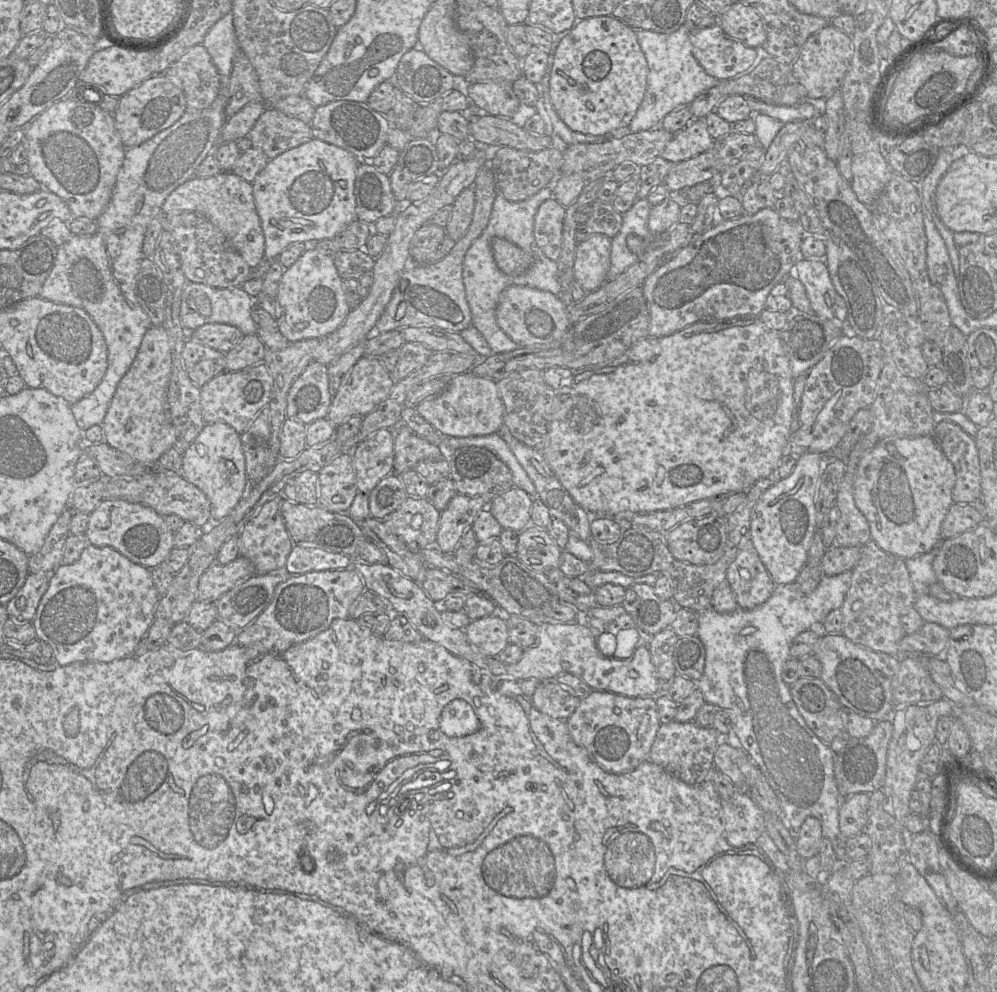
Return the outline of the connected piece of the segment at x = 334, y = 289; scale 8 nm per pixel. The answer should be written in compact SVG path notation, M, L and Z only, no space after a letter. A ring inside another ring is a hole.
M308 245L294 264L285 268L276 298L283 310L278 328L289 342L322 338L332 333L350 311L333 257L312 245Z

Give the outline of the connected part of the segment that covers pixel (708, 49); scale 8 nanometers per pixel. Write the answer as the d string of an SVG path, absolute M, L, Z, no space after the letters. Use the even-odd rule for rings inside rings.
M717 23L711 27L691 33L689 40L693 57L708 75L719 81L731 79L752 70L761 54L761 49L750 48L725 34Z

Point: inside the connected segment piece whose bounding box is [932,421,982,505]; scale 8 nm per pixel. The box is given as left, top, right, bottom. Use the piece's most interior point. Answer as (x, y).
(960, 448)

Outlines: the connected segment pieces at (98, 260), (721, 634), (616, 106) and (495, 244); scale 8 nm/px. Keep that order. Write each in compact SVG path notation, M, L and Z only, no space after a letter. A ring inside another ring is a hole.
M232 12L227 13L225 16L223 16L220 20L218 20L211 27L211 29L205 35L205 38L202 42L202 45L206 48L207 52L209 53L209 55L212 59L212 62L214 63L214 65L218 71L218 74L220 77L220 92L219 92L219 94L217 95L217 97L215 98L215 100L213 101L213 103L209 107L204 108L204 109L200 109L200 110L186 110L185 113L181 116L181 118L179 120L177 120L172 126L162 130L161 132L154 135L152 138L144 141L143 143L141 143L137 146L134 146L131 148L126 148L125 158L124 158L123 164L119 170L117 180L116 180L115 186L113 188L113 192L112 192L112 196L111 196L111 199L109 201L109 204L107 205L105 210L95 220L96 224L97 224L96 232L90 236L80 236L80 235L71 234L71 236L62 245L60 245L58 247L57 256L56 256L56 260L55 260L53 269L52 269L50 275L48 276L48 278L46 279L46 281L45 281L45 283L44 283L44 285L43 285L39 295L38 295L39 297L41 297L44 300L48 300L48 301L55 302L55 303L61 303L61 304L65 304L65 305L70 305L70 306L75 306L75 307L79 307L79 308L84 309L90 315L90 317L93 319L95 324L98 326L98 328L102 332L106 346L107 346L107 369L106 369L106 372L105 372L103 379L101 380L101 382L99 383L99 385L96 387L96 389L93 392L91 392L87 396L81 398L80 400L78 400L77 402L75 402L74 404L71 405L71 409L72 409L73 415L75 417L75 420L77 422L77 425L81 429L82 432L85 432L86 430L88 430L90 427L92 427L94 425L101 425L102 424L120 380L123 378L123 376L126 374L126 372L131 367L131 365L132 365L132 363L133 363L133 361L134 361L134 359L138 353L139 347L141 345L141 342L142 342L142 339L143 339L145 333L152 326L150 318L148 317L146 312L140 306L140 304L139 304L139 302L135 296L135 293L134 293L135 278L136 278L137 273L138 273L139 268L140 268L140 262L144 257L144 254L142 251L142 245L143 245L144 235L145 235L145 231L147 229L147 226L151 222L152 219L154 219L155 217L157 217L158 215L160 215L162 213L162 205L163 205L165 199L168 197L168 195L173 190L175 190L178 186L180 186L181 184L192 179L193 177L196 177L195 176L196 169L199 166L199 164L204 160L204 158L210 152L215 151L216 141L219 137L219 133L221 132L223 125L227 121L226 113L225 113L225 106L226 106L226 103L227 103L228 98L229 98L230 73L232 70L234 57L236 56L237 51L238 51L238 43L237 43L234 25L233 25Z
M848 570L833 576L823 575L817 587L811 593L806 595L801 592L797 582L795 581L787 584L776 585L772 595L768 598L768 600L751 610L744 609L738 605L737 609L729 613L719 613L713 608L707 609L702 612L697 612L699 627L696 635L700 638L705 647L706 657L704 673L699 680L695 681L696 688L698 688L702 692L706 703L715 704L722 709L731 710L733 714L732 732L734 733L735 739L738 741L738 747L742 748L749 755L749 757L759 768L759 770L769 783L770 787L776 794L783 811L782 823L786 827L786 829L788 829L789 832L791 832L791 834L793 834L794 836L797 836L801 825L807 817L817 818L821 822L823 838L827 838L831 841L836 857L838 859L838 863L847 863L852 860L847 859L846 857L845 845L847 838L842 835L839 829L839 807L842 802L842 796L838 789L834 775L834 752L831 750L828 744L821 741L816 736L816 734L807 726L805 720L799 713L796 705L792 700L790 686L787 685L782 679L782 672L785 662L791 658L790 646L793 639L801 632L809 630L813 624L823 623L826 616L832 610L841 608L845 600L846 593L851 586L852 576L852 570Z
M609 16L590 17L578 20L573 28L568 31L560 40L554 54L553 65L550 71L549 92L550 98L557 115L573 131L580 132L593 137L607 137L608 134L619 129L629 127L629 124L636 114L644 97L647 87L648 65L645 56L640 48L635 30L620 20Z
M494 238L491 241L491 249L497 267L506 275L519 275L532 263L528 253L503 238Z

